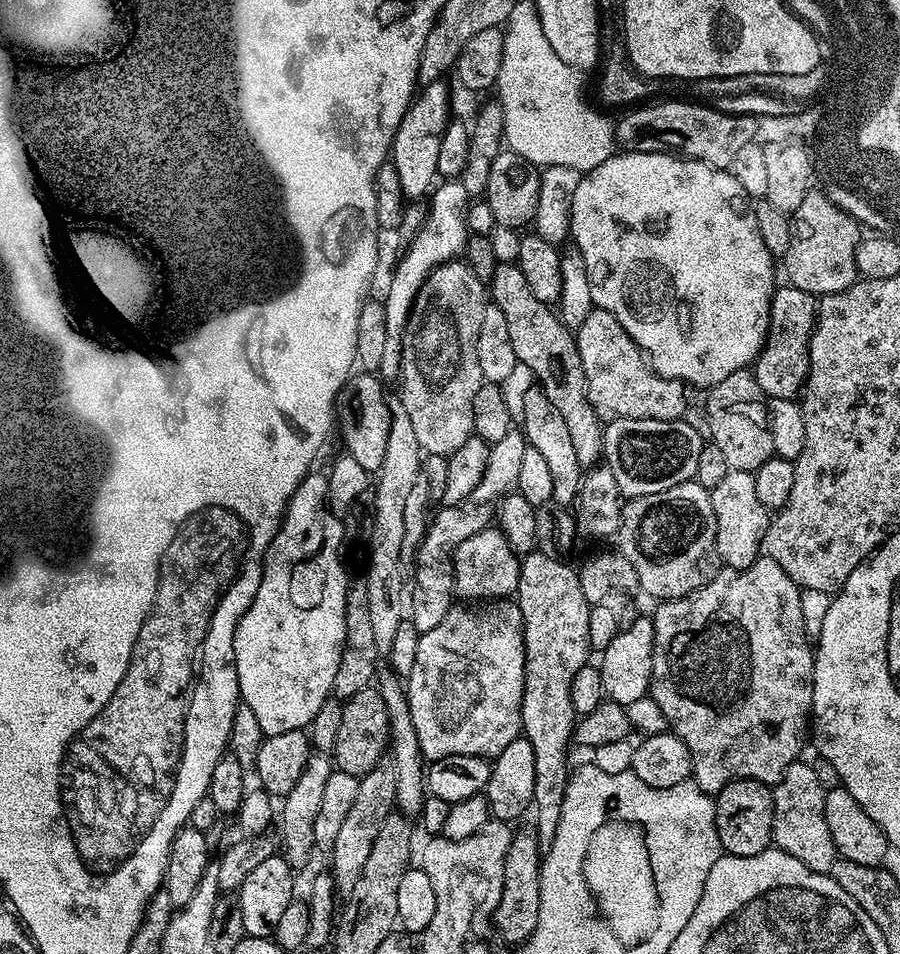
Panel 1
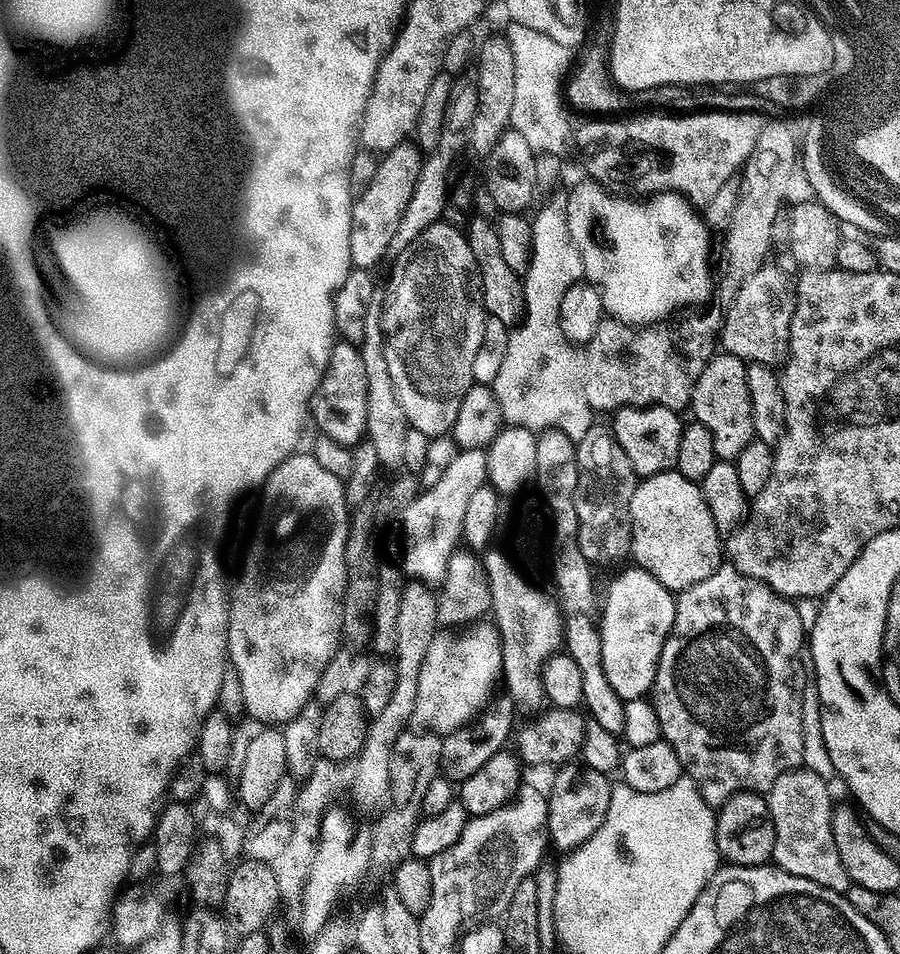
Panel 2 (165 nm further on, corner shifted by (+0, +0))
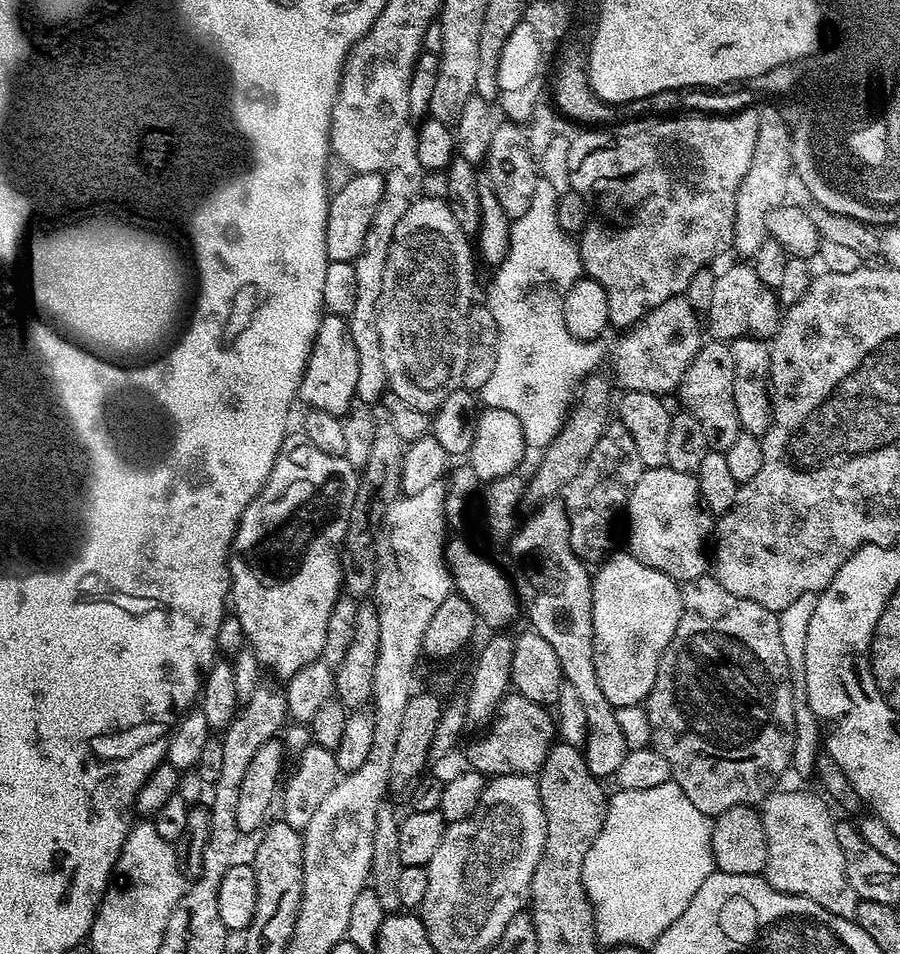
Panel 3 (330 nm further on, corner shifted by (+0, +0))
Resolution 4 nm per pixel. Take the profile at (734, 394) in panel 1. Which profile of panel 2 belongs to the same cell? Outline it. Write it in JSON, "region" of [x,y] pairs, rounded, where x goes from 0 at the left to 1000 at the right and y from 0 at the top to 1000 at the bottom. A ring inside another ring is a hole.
{"region":[[[792,372],[780,388],[769,410],[767,432],[773,435],[770,436],[772,443],[784,447],[784,451],[789,451],[789,459],[793,459],[797,482],[817,484],[820,476],[829,472],[829,468],[840,455],[838,434],[833,430],[833,409],[829,405],[830,387],[831,382],[819,373]]]}

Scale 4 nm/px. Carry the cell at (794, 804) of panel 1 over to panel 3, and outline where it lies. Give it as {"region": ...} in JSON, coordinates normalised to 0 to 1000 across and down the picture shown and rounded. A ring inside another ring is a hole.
{"region":[[[859,829],[848,840],[844,851],[853,884],[849,921],[860,933],[900,941],[900,945],[909,945],[922,958],[950,964],[956,940],[940,920],[940,899],[936,899],[936,887],[931,887],[930,861],[924,860],[921,840],[906,829],[867,829]]]}

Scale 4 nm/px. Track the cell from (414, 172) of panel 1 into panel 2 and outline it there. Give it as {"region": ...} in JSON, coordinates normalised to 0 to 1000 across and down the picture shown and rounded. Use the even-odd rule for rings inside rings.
{"region":[[[450,149],[438,153],[421,165],[421,172],[410,194],[401,205],[394,206],[391,216],[391,240],[389,241],[389,268],[391,270],[392,281],[402,281],[406,283],[417,282],[417,277],[426,268],[432,267],[431,259],[442,245],[442,237],[447,233],[447,224],[451,224],[451,216],[456,216],[456,203],[460,203],[460,195],[464,191],[464,182],[469,171],[469,160],[461,150]]]}

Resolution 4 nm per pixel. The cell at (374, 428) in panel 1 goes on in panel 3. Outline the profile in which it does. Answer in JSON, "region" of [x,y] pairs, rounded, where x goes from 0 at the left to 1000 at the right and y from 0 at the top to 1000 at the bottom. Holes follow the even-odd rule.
{"region":[[[368,329],[357,330],[353,350],[336,392],[332,418],[339,419],[346,430],[358,430],[362,434],[381,438],[392,428],[397,409],[398,366],[393,364],[393,354],[389,354],[386,334]]]}

